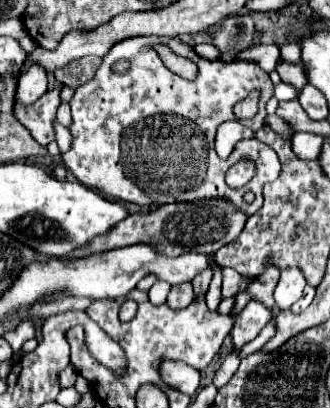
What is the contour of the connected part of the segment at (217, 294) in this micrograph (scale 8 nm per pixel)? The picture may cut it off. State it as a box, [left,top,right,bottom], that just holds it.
[207,268,221,310]

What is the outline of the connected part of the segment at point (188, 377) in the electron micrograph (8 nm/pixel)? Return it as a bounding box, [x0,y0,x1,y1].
[161,360,199,392]

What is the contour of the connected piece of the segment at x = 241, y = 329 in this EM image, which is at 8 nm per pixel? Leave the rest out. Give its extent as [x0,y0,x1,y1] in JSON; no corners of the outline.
[231,300,271,352]

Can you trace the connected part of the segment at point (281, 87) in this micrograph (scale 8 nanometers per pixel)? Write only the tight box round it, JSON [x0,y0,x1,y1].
[273,82,299,102]

